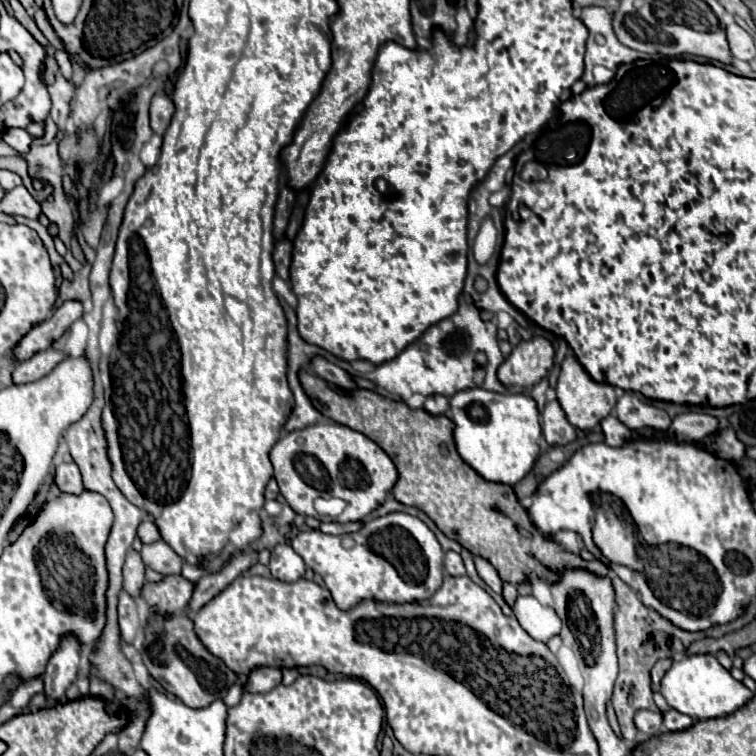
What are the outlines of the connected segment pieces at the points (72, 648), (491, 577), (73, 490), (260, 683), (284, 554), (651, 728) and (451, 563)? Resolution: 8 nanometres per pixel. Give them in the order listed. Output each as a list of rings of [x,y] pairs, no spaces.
[[[67,632],[61,638],[57,650],[51,654],[45,668],[45,676],[43,676],[49,706],[57,704],[65,696],[67,686],[77,676],[79,658],[81,658],[81,642],[73,632]]]
[[[475,558],[475,566],[477,566],[477,572],[479,572],[479,576],[483,578],[483,582],[493,590],[493,592],[497,592],[497,594],[501,594],[503,592],[503,580],[499,578],[499,574],[497,574],[497,570],[485,560],[485,558]]]
[[[61,462],[55,470],[55,484],[61,492],[79,496],[83,492],[83,484],[81,484],[81,474],[79,474],[77,464],[75,462],[71,462],[71,464]]]
[[[259,666],[255,670],[251,670],[251,674],[247,676],[243,690],[245,692],[269,692],[271,688],[275,688],[277,684],[281,684],[282,672],[279,668],[271,668],[271,666]]]
[[[285,542],[285,544],[279,544],[271,550],[269,570],[271,570],[271,576],[281,582],[297,582],[305,574],[305,562],[289,546],[289,542]]]
[[[641,710],[635,716],[635,724],[637,730],[647,734],[647,736],[657,736],[661,734],[661,724],[663,724],[663,716],[661,712],[649,712],[649,710]]]
[[[457,552],[445,554],[445,570],[449,576],[465,576],[465,566],[463,566],[463,560]]]

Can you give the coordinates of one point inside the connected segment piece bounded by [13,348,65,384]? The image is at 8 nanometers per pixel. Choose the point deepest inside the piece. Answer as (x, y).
(40, 364)

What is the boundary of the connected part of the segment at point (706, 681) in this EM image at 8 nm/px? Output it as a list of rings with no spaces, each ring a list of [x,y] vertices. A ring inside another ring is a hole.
[[[711,654],[687,656],[679,662],[673,662],[661,680],[661,694],[673,710],[693,716],[693,720],[723,718],[753,698],[753,692],[743,682],[737,682]]]

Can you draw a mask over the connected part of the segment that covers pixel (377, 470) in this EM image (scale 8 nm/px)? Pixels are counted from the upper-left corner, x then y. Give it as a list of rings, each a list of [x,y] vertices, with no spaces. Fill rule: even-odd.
[[[315,424],[315,426],[307,426],[303,430],[287,432],[273,446],[271,464],[275,468],[275,480],[279,484],[281,494],[285,496],[287,504],[297,514],[315,516],[313,502],[317,498],[341,498],[347,502],[347,508],[343,510],[343,514],[333,518],[341,524],[363,520],[367,514],[371,514],[375,508],[379,508],[399,478],[399,472],[397,472],[393,460],[385,454],[385,450],[381,446],[377,446],[373,440],[369,440],[361,432],[355,432],[341,424]]]

